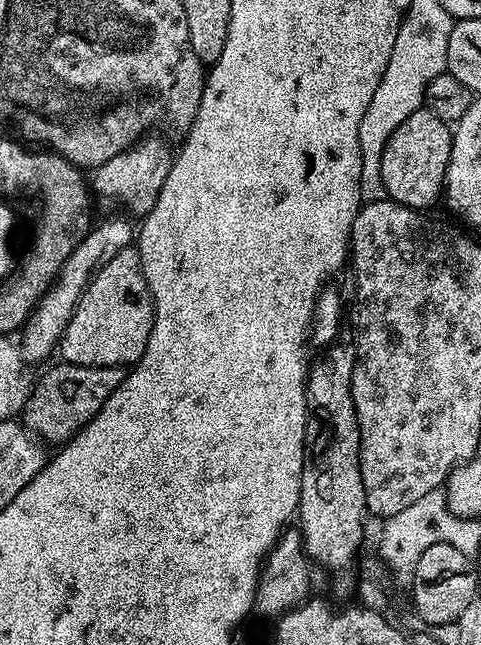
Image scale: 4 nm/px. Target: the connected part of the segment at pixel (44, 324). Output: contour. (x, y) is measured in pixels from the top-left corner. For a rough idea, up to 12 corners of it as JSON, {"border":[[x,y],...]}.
{"border":[[134,224],[95,225],[22,329],[25,360],[57,351],[96,270],[134,244]]}

